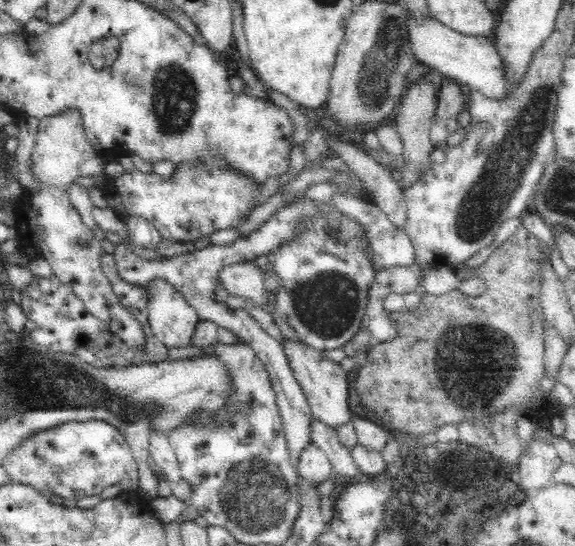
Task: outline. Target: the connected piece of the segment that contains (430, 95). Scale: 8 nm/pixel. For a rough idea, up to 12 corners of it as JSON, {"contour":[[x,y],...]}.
{"contour":[[433,68],[409,86],[396,116],[403,143],[394,180],[403,191],[422,179],[435,145],[430,129],[436,90]]}

